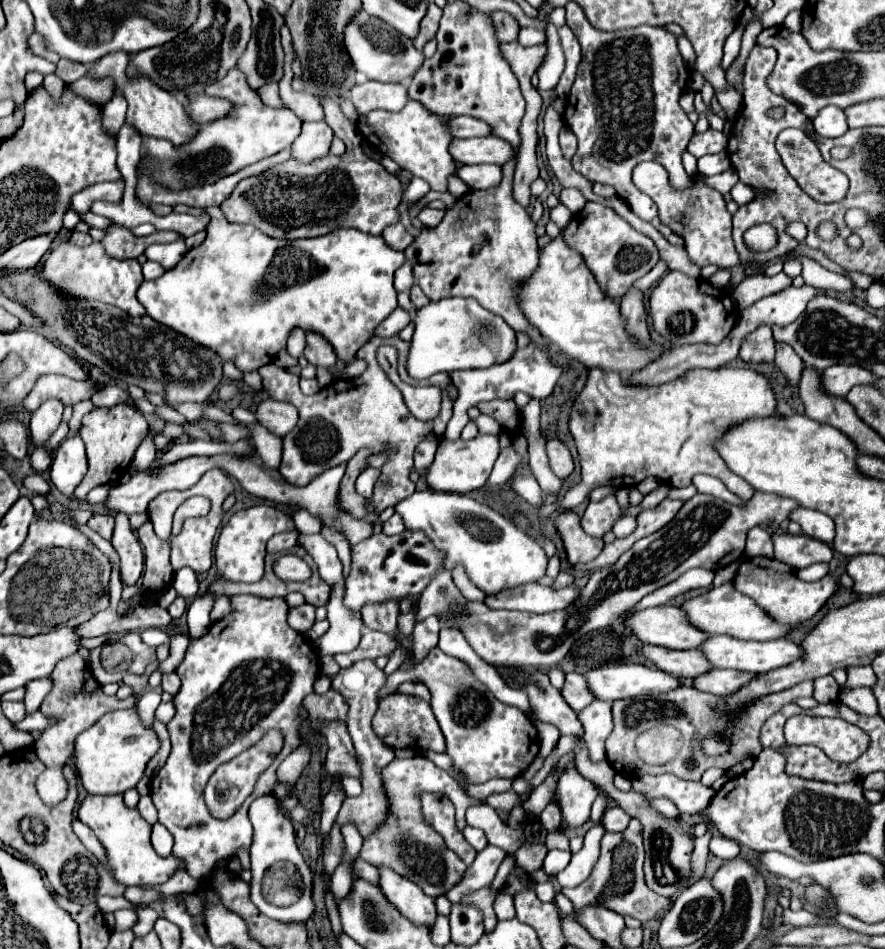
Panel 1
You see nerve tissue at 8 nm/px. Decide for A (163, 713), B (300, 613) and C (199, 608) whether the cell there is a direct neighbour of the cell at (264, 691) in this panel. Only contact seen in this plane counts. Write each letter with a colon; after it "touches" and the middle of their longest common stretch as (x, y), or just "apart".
A: touches (174, 712)
B: touches (290, 625)
C: touches (204, 633)

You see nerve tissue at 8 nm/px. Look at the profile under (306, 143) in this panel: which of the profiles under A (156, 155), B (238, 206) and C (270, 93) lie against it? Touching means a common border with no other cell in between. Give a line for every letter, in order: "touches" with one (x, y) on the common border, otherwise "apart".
A: touches (297, 136)
B: touches (305, 162)
C: apart

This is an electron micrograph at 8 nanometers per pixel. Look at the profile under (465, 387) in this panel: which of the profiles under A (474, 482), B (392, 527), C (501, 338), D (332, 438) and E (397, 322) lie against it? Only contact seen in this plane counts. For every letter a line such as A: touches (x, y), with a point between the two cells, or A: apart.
A: touches (450, 441)
B: apart
C: touches (485, 367)
D: touches (448, 421)
E: apart

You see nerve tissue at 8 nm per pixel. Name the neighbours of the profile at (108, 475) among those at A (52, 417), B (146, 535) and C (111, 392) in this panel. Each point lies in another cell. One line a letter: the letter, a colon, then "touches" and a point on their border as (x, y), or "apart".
A: apart
B: apart
C: touches (110, 405)

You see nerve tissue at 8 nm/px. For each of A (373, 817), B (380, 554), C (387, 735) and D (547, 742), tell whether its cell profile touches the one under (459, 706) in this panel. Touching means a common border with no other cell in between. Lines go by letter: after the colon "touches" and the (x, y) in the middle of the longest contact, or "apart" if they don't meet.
A: touches (384, 687)
B: touches (378, 604)
C: touches (439, 726)
D: touches (537, 737)

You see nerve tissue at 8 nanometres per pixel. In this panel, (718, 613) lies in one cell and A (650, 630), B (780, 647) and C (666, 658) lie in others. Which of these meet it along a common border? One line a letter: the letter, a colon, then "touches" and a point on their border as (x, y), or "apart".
A: touches (690, 623)
B: touches (745, 639)
C: apart

